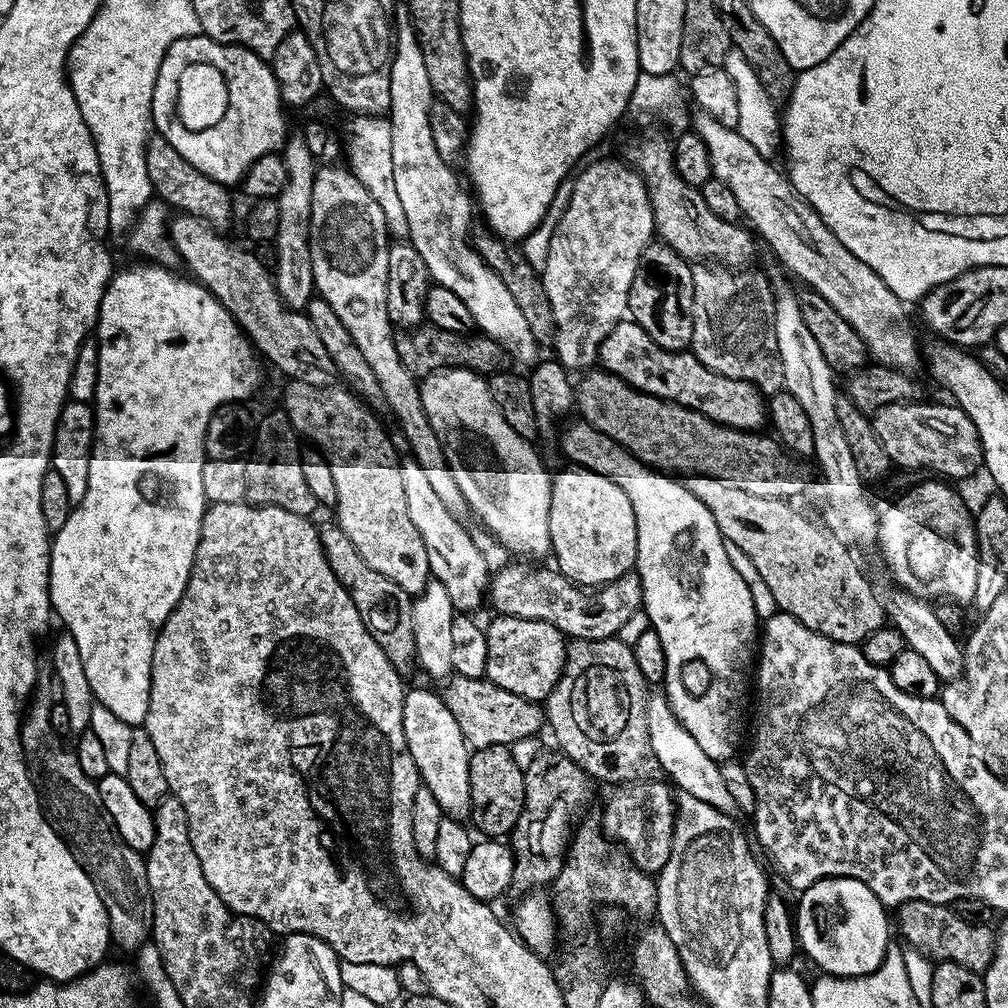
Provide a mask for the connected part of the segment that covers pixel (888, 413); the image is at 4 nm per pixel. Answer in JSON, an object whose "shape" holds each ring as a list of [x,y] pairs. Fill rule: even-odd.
{"shape":[[[955,403],[891,404],[882,406],[871,417],[874,434],[882,442],[889,461],[900,468],[921,468],[924,472],[937,472],[937,477],[964,480],[981,471],[984,453],[980,450],[980,435],[970,418]]]}

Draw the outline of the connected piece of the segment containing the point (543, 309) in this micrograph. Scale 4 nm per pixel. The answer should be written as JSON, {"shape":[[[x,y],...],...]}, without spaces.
{"shape":[[[475,227],[470,239],[476,252],[502,278],[507,290],[513,295],[514,302],[517,303],[518,308],[525,315],[526,324],[530,328],[536,344],[543,349],[544,347],[551,349],[556,340],[556,323],[539,271],[528,264],[519,247],[512,245],[509,241],[504,241],[487,227]]]}

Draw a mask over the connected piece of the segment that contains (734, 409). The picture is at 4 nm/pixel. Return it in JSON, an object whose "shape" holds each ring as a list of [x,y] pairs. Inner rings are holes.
{"shape":[[[631,318],[621,320],[614,326],[614,330],[610,330],[610,334],[602,342],[598,360],[605,372],[620,376],[631,387],[644,391],[648,395],[657,396],[659,399],[678,403],[692,411],[701,412],[715,423],[749,430],[760,430],[765,427],[766,400],[753,384],[726,378],[722,374],[710,370],[697,356],[693,356],[691,351],[671,352],[660,348],[658,342],[654,342],[654,338],[650,338],[650,334],[646,334],[646,330],[642,330],[642,326],[638,326],[636,321]]]}

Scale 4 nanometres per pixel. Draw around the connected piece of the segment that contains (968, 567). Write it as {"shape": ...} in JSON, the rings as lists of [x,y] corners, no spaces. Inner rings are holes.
{"shape":[[[936,482],[940,484],[920,484],[917,486],[913,492],[908,492],[900,501],[897,502],[893,508],[888,508],[878,520],[878,527],[876,530],[876,540],[878,545],[880,544],[880,552],[884,555],[884,564],[888,567],[888,572],[893,576],[895,583],[899,587],[906,589],[911,596],[918,596],[921,600],[926,600],[929,602],[939,602],[939,601],[951,601],[951,602],[968,602],[975,601],[976,599],[976,579],[978,578],[978,564],[976,563],[976,525],[974,523],[973,513],[970,511],[968,513],[968,508],[966,505],[960,501],[960,496],[955,492],[952,487],[944,482]]]}

